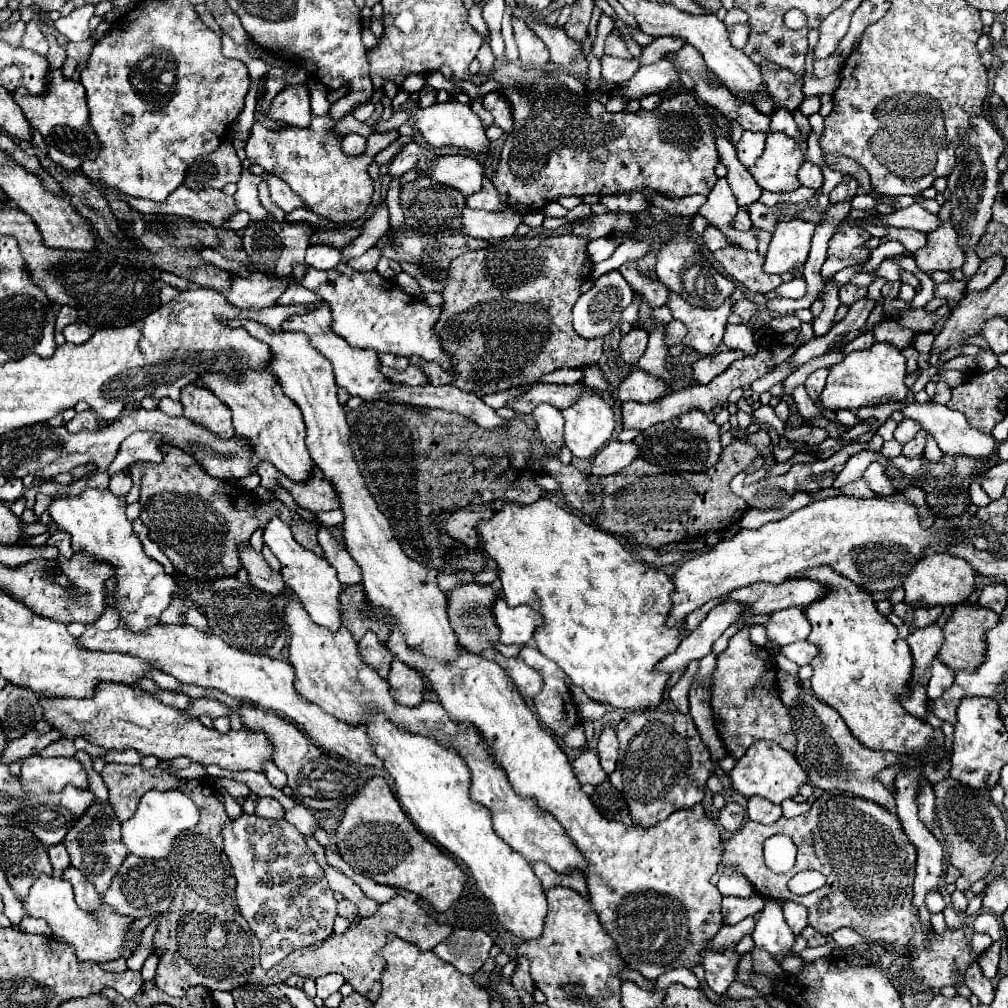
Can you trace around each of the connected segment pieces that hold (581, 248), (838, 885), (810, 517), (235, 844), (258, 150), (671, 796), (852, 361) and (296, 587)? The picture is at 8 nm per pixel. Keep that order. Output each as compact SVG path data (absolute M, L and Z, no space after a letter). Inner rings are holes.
M573 234L541 236L541 238L509 238L499 244L489 244L483 250L467 252L451 260L447 268L435 268L433 256L425 254L419 266L443 284L441 316L435 324L435 334L441 340L443 352L451 356L451 370L443 370L435 362L425 362L411 356L413 366L421 366L429 384L453 384L475 396L503 392L519 386L535 384L541 376L559 368L585 368L595 364L603 354L603 340L583 340L571 326L571 308L581 296L581 284L591 274L591 260L587 254L587 240ZM457 330L465 334L459 338Z
M823 792L813 802L811 810L797 818L787 820L781 816L769 826L747 822L725 842L723 866L737 868L765 900L793 900L803 904L809 910L809 926L819 934L831 935L839 928L849 926L871 942L912 946L916 952L909 956L909 968L925 988L955 986L959 982L955 968L965 974L971 964L969 944L963 930L945 930L941 936L933 931L933 936L927 940L919 926L919 916L911 916L915 848L911 848L899 818L869 800ZM775 834L789 836L797 846L797 862L787 874L775 874L763 862L763 842ZM801 870L819 870L827 878L827 884L805 896L789 892L787 882ZM821 896L831 898L833 908L827 914L815 910Z
M835 496L835 498L825 498L817 500L805 508L795 510L783 520L769 522L757 530L745 530L741 528L739 534L733 538L725 538L713 548L685 560L673 574L673 584L675 592L671 594L673 598L673 608L667 616L667 626L675 628L685 622L685 618L707 604L709 600L721 598L727 592L735 588L743 588L755 582L767 582L767 584L781 584L789 576L803 572L813 566L831 566L837 574L849 578L853 584L867 592L891 592L903 584L907 574L915 568L915 564L921 560L921 552L929 548L935 542L949 542L949 538L973 538L981 536L981 532L973 532L971 528L943 528L935 530L923 528L921 518L917 512L917 506L911 502L901 502L895 498L873 498L873 500L861 500L855 496Z
M243 812L239 818L231 818L227 824L223 824L221 830L223 830L225 854L237 878L237 888L235 888L237 906L243 918L247 920L249 928L253 930L253 934L261 940L261 966L265 970L279 964L293 950L311 946L333 934L333 920L337 916L335 892L329 888L323 868L315 862L315 854L309 850L305 836L297 832L293 824L287 824L285 818L271 820Z
M329 114L313 116L307 128L283 124L279 130L269 130L261 122L255 122L247 138L245 152L251 164L261 164L269 174L285 180L313 212L319 212L321 216L343 224L361 218L371 204L373 180L367 168L371 166L375 154L387 148L397 138L397 132L393 130L383 134L371 134L367 138L365 152L359 156L351 156L343 152L343 136L333 132L335 124L337 120L333 120Z
M641 708L627 712L625 718L617 724L617 736L619 736L619 764L615 772L609 776L609 782L619 788L619 792L625 792L625 800L629 806L629 812L633 816L633 822L639 826L653 826L661 820L665 820L669 814L691 808L699 804L705 796L707 780L713 776L715 764L711 764L711 756L707 752L707 746L701 742L697 728L689 714L679 712L661 712L659 708Z
M875 342L869 350L857 350L843 358L829 370L827 384L819 396L819 402L827 410L857 410L861 406L877 406L881 402L905 400L905 356L899 348L887 342Z
M273 516L265 528L263 534L265 544L271 548L271 552L279 558L281 562L281 576L285 580L285 584L297 594L297 598L303 602L307 614L311 616L311 620L319 626L325 626L329 630L335 630L341 626L339 620L339 592L341 592L341 582L337 580L337 572L333 566L329 566L329 562L309 550L305 550L303 546L299 546L291 534L291 528L279 520L277 516Z

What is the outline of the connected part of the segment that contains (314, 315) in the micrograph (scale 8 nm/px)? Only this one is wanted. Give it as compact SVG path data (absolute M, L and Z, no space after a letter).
M289 278L285 292L281 294L281 298L277 300L277 304L311 304L313 310L309 310L307 314L295 314L291 318L287 318L283 322L283 330L293 330L293 332L305 332L311 340L311 344L327 358L333 362L333 374L335 374L335 382L337 386L345 388L351 396L359 396L365 402L377 402L377 400L387 400L383 394L389 392L391 388L397 388L397 384L391 384L385 380L385 376L379 372L379 358L377 352L371 350L363 350L363 348L353 348L349 346L341 336L337 336L335 332L331 332L331 312L327 308L327 302L321 300L315 292L295 284L295 280Z

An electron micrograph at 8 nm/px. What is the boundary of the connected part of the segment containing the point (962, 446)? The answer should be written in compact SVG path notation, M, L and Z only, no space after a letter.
M911 402L903 408L903 414L905 414L905 418L917 420L927 432L931 432L931 436L937 440L941 452L947 456L969 456L969 458L983 460L983 458L989 458L991 454L995 454L1001 446L1001 442L997 442L991 434L985 434L985 432L979 432L977 428L973 428L961 412L955 412L943 404Z

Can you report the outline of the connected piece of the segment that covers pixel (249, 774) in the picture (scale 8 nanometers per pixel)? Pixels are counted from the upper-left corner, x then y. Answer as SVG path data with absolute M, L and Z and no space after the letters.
M216 765L204 766L207 774L213 777L226 777L246 784L252 793L257 796L276 798L285 810L297 804L294 798L287 797L281 789L273 787L263 772L255 771L230 771L221 769Z

